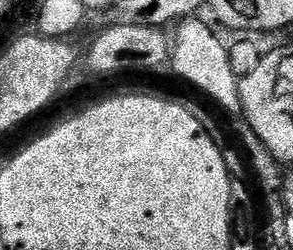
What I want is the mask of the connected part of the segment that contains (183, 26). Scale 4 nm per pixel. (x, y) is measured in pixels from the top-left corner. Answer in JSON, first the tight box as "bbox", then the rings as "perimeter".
{"bbox":[169,17,241,111],"perimeter":[[[201,17],[184,18],[177,23],[178,38],[173,39],[172,53],[169,65],[174,66],[174,74],[183,78],[190,86],[195,86],[202,94],[215,98],[226,110],[241,111],[240,96],[238,95],[237,76],[232,72],[230,51],[227,43],[218,39],[218,34],[206,22],[201,22]]]}

